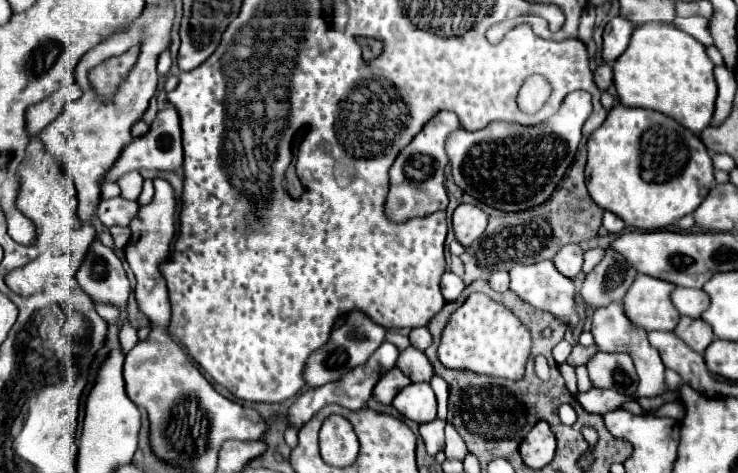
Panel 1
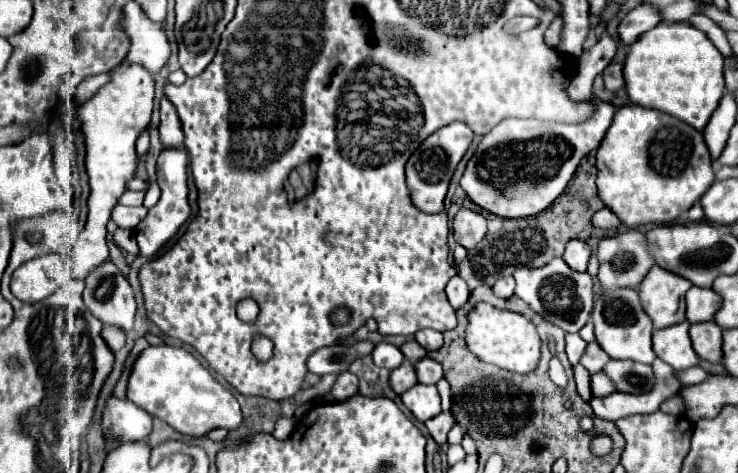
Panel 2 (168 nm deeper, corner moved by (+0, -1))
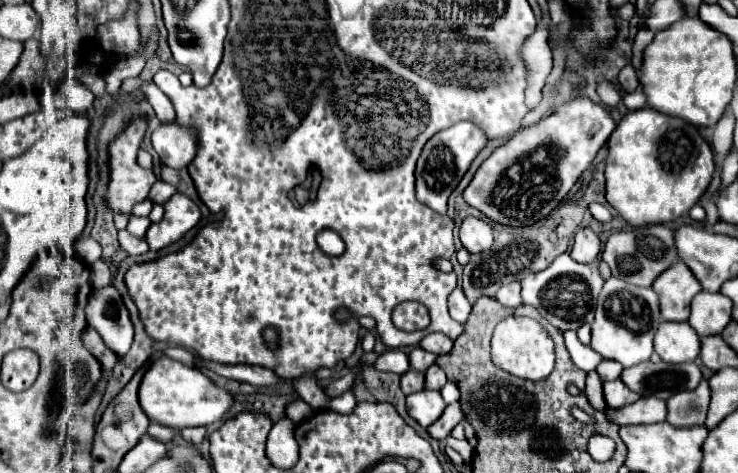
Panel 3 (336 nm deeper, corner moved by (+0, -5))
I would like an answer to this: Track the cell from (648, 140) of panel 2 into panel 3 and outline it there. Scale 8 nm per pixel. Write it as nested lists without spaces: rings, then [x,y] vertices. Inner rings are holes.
[[[644,107],[626,113],[616,125],[608,139],[608,159],[606,159],[606,199],[608,203],[630,223],[630,225],[650,225],[650,223],[670,223],[688,213],[694,203],[704,195],[714,177],[714,151],[702,139],[698,129],[684,119],[670,117],[652,107]]]

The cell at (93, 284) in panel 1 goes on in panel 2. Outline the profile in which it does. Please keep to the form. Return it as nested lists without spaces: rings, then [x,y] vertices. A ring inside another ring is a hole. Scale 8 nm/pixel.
[[[110,259],[88,275],[82,297],[86,307],[104,325],[116,325],[124,331],[132,329],[136,313],[132,287]]]

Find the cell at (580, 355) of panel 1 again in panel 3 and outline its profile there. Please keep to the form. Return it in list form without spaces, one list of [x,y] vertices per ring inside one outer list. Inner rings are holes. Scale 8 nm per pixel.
[[[602,361],[596,371],[602,377],[602,381],[614,381],[614,379],[620,379],[622,369],[624,367],[618,361]]]

